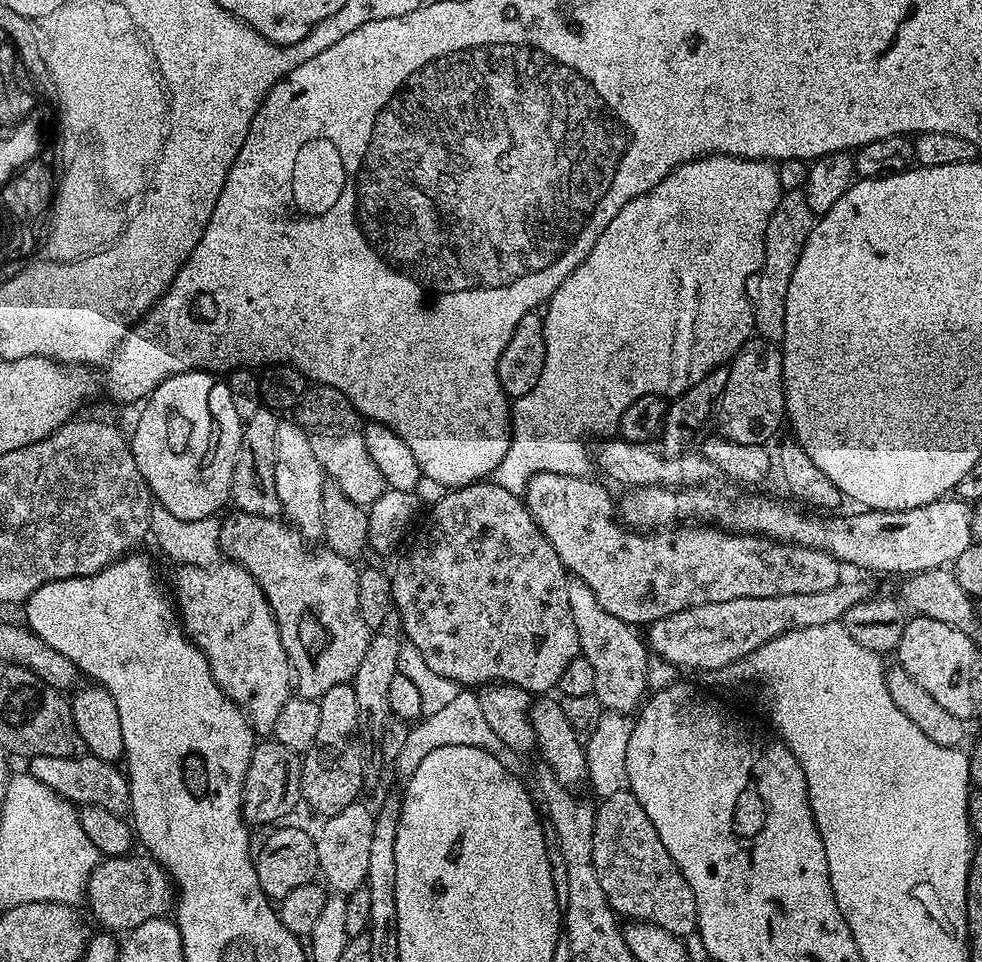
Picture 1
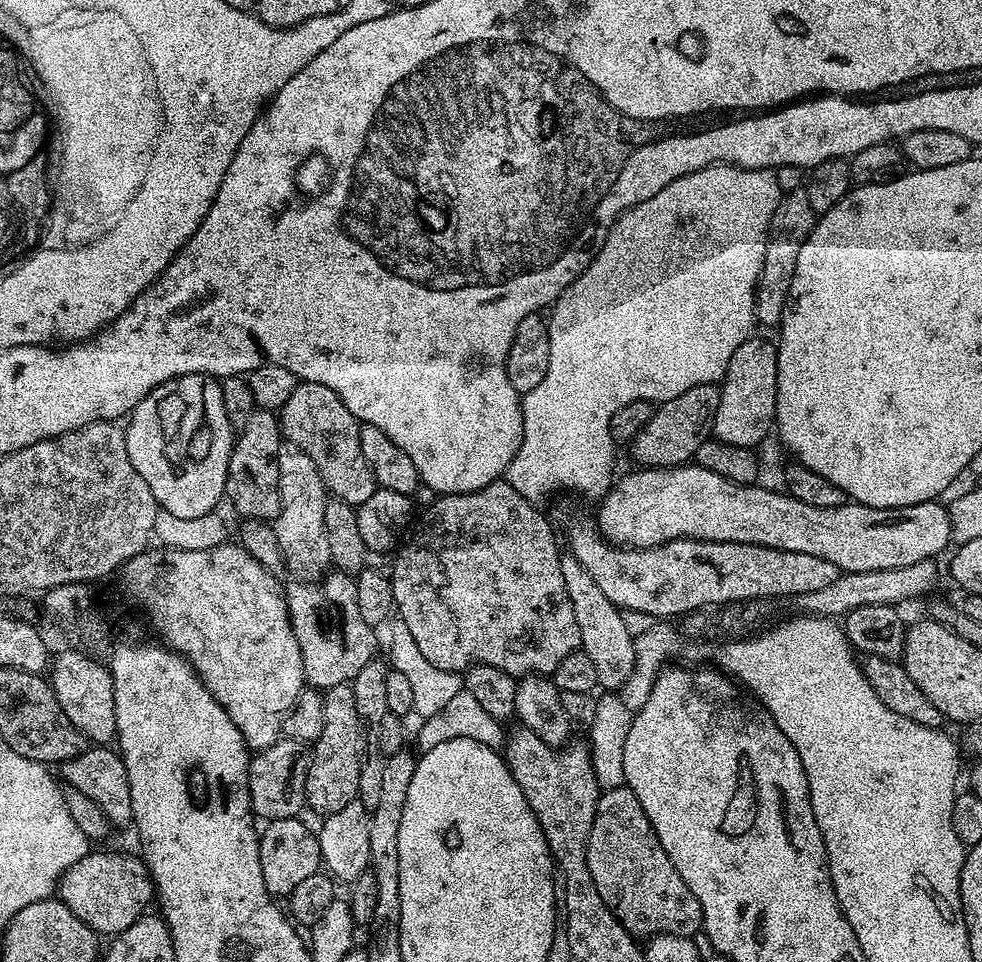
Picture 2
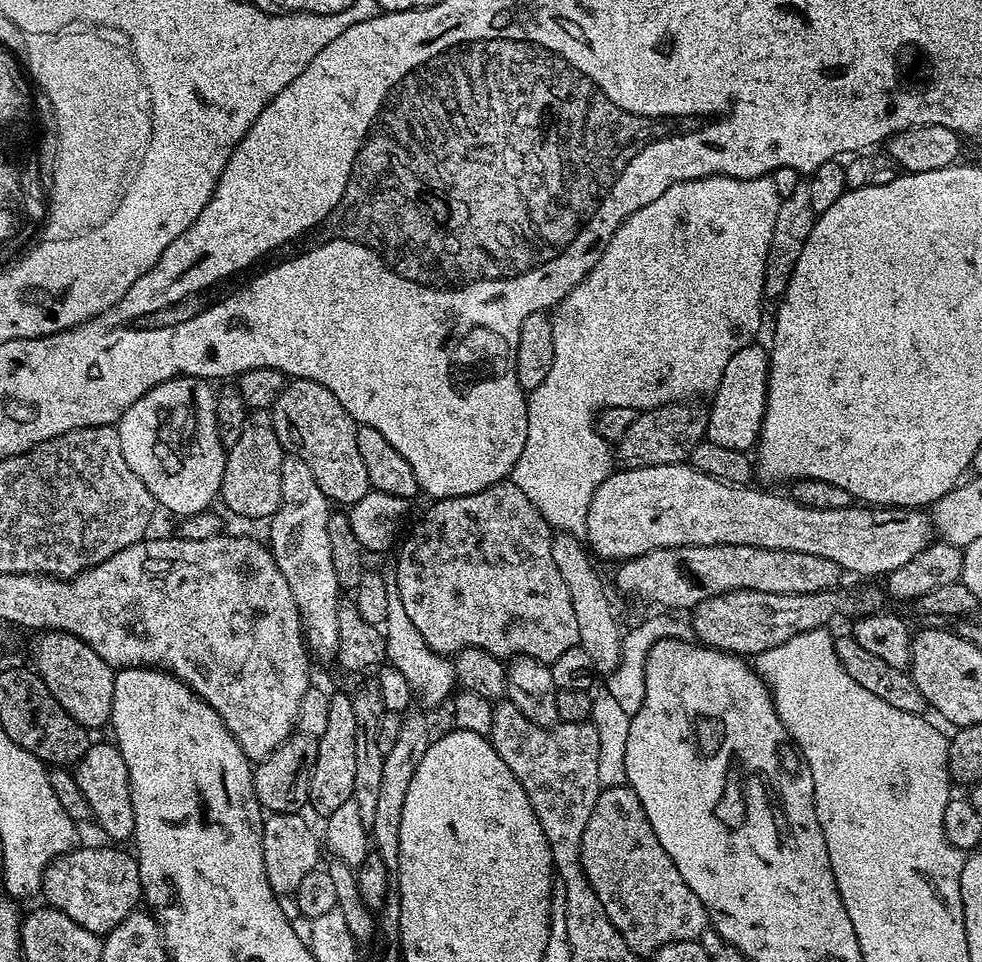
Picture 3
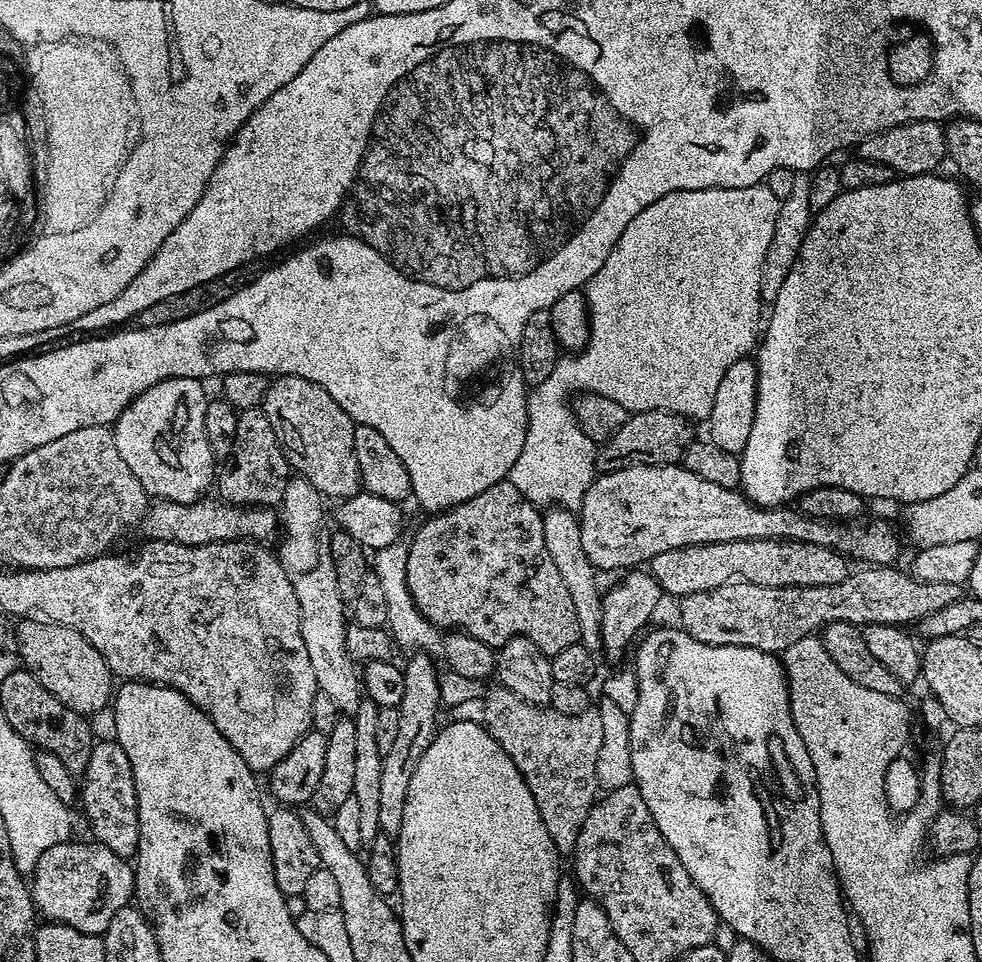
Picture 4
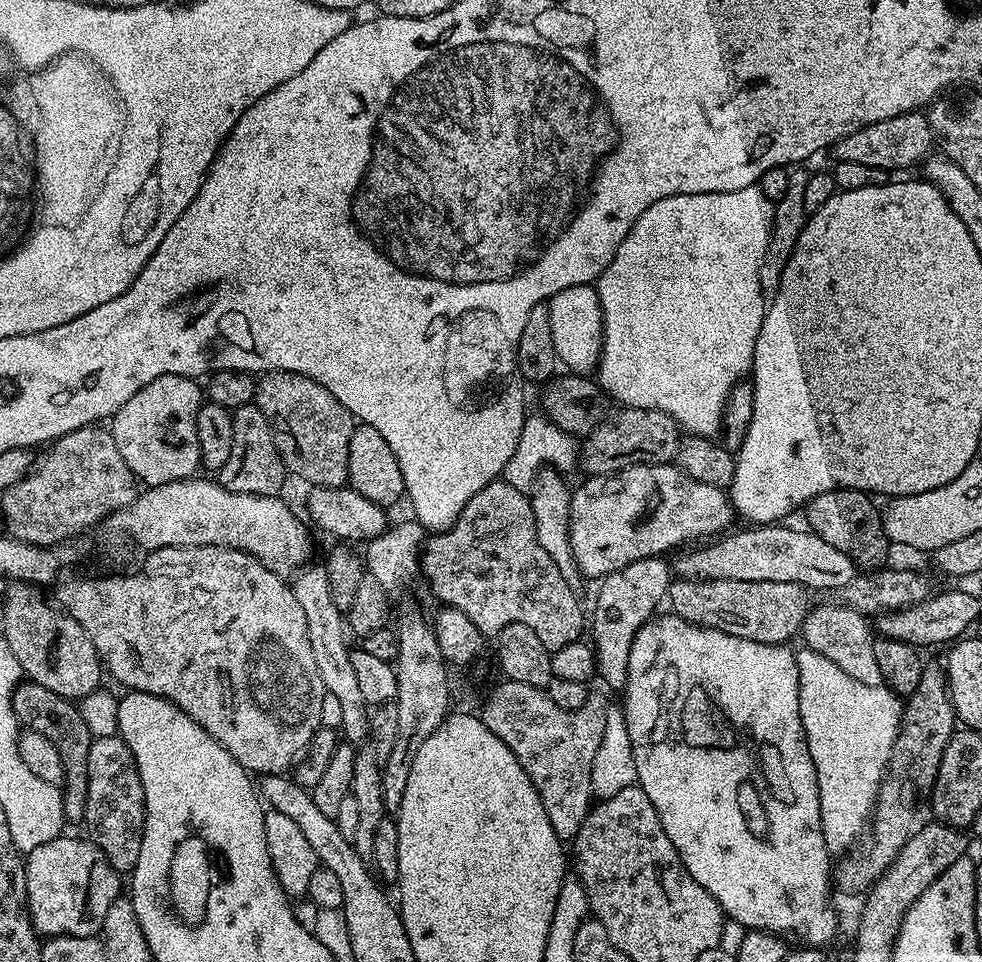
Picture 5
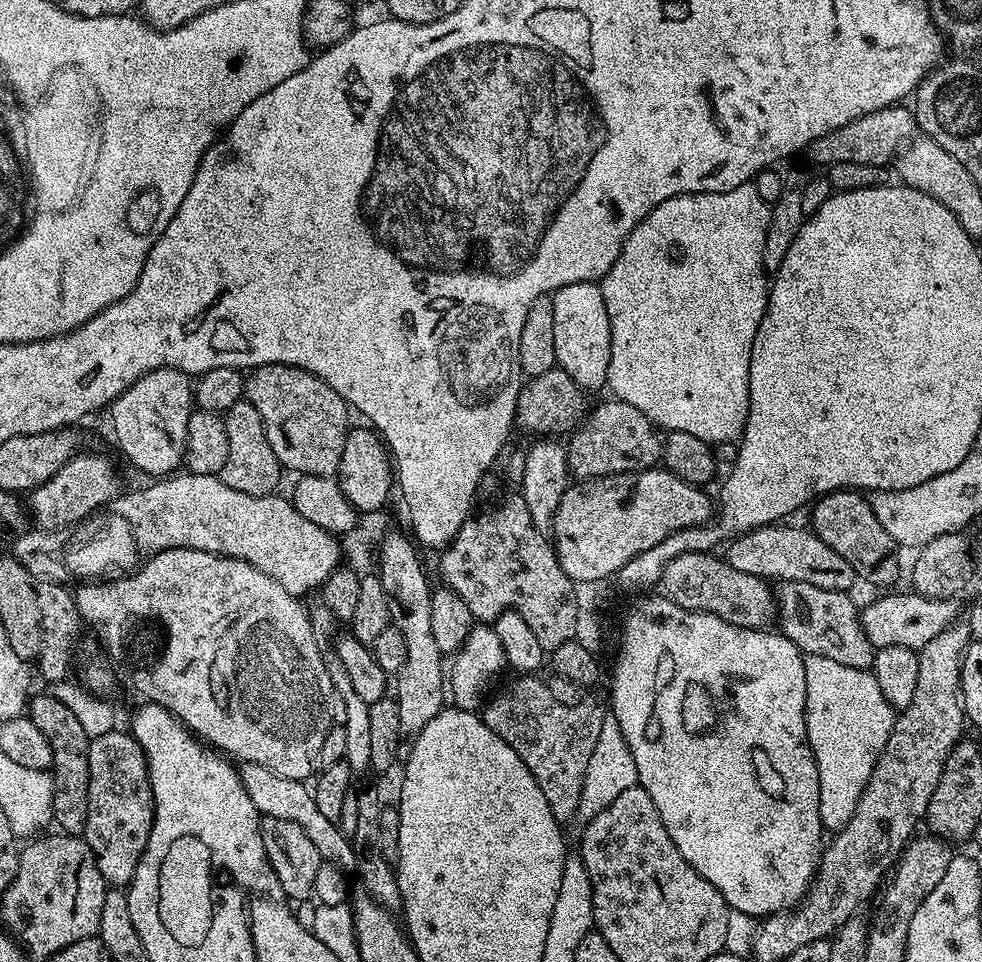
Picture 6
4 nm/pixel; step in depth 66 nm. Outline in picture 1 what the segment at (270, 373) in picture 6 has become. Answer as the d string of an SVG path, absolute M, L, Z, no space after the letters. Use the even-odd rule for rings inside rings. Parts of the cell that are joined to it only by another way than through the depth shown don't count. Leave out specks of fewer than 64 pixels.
M323 386L309 387L299 406L294 409L294 419L310 438L314 458L322 466L325 477L355 504L370 505L386 490L382 473L366 451L365 421L350 401L338 390Z

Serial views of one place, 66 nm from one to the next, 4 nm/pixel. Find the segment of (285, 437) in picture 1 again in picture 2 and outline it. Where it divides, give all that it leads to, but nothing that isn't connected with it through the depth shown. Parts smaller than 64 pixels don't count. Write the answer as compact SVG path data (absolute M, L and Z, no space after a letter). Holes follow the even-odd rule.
M285 443L278 454L278 490L280 513L274 522L274 531L283 565L287 565L299 581L319 581L332 563L330 542L326 538L326 506L330 496L310 454L290 443Z

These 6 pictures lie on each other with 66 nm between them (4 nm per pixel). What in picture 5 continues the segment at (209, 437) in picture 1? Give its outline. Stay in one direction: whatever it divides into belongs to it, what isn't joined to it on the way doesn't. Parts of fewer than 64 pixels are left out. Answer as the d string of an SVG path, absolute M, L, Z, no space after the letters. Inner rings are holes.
M190 376L154 378L154 382L142 386L142 390L111 417L114 446L118 446L118 454L122 454L126 466L130 466L141 485L169 484L197 475L196 468L201 467L196 431L202 388L196 384L199 383Z

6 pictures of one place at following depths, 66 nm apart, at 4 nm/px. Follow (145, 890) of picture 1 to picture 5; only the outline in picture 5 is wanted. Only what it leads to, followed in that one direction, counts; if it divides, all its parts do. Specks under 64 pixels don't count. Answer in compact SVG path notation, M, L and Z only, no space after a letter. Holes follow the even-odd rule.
M61 834L50 842L42 842L34 851L27 853L24 873L26 874L26 894L28 895L28 915L32 927L41 937L53 936L96 936L104 925L106 910L110 902L121 899L121 873L110 866L104 852L91 839L79 840L76 836Z

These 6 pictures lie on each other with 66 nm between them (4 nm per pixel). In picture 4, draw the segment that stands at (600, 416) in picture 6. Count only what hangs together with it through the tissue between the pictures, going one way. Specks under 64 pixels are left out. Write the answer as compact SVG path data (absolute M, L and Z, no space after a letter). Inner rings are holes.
M650 410L634 412L621 428L599 449L600 470L613 472L635 464L680 464L684 459L684 451L694 439L693 421L676 412Z

